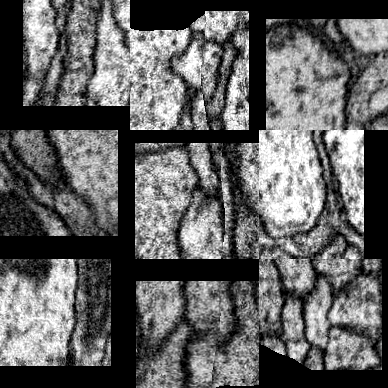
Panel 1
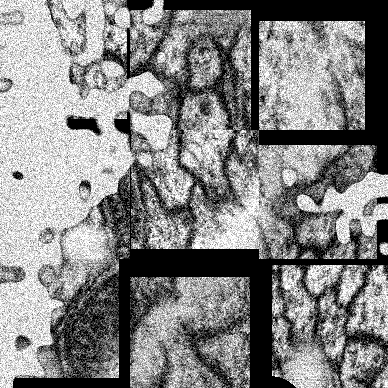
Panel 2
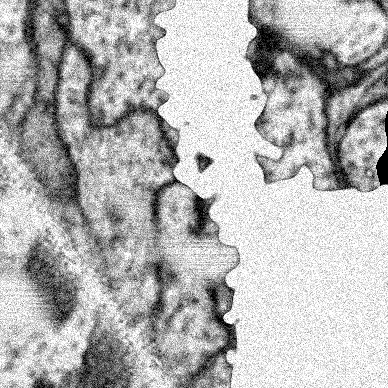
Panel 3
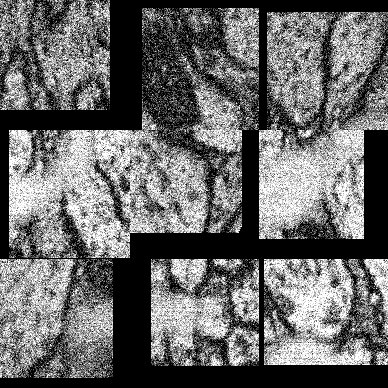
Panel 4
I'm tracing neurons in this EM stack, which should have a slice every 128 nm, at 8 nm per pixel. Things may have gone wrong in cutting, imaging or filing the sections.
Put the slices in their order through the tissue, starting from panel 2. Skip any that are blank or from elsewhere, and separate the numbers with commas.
2, 4, 1, 3

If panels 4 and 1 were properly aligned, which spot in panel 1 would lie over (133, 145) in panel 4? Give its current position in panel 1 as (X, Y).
(297, 33)

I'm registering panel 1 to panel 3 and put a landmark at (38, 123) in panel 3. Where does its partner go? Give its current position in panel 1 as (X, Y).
(23, 142)

